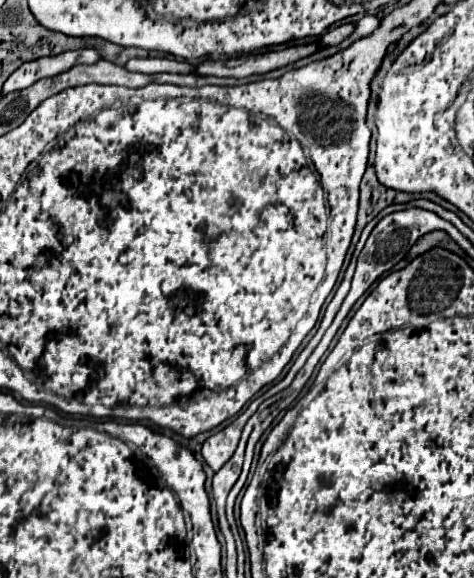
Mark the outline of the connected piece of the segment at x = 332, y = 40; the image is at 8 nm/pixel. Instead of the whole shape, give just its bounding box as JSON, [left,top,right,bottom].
[316,23,354,47]

